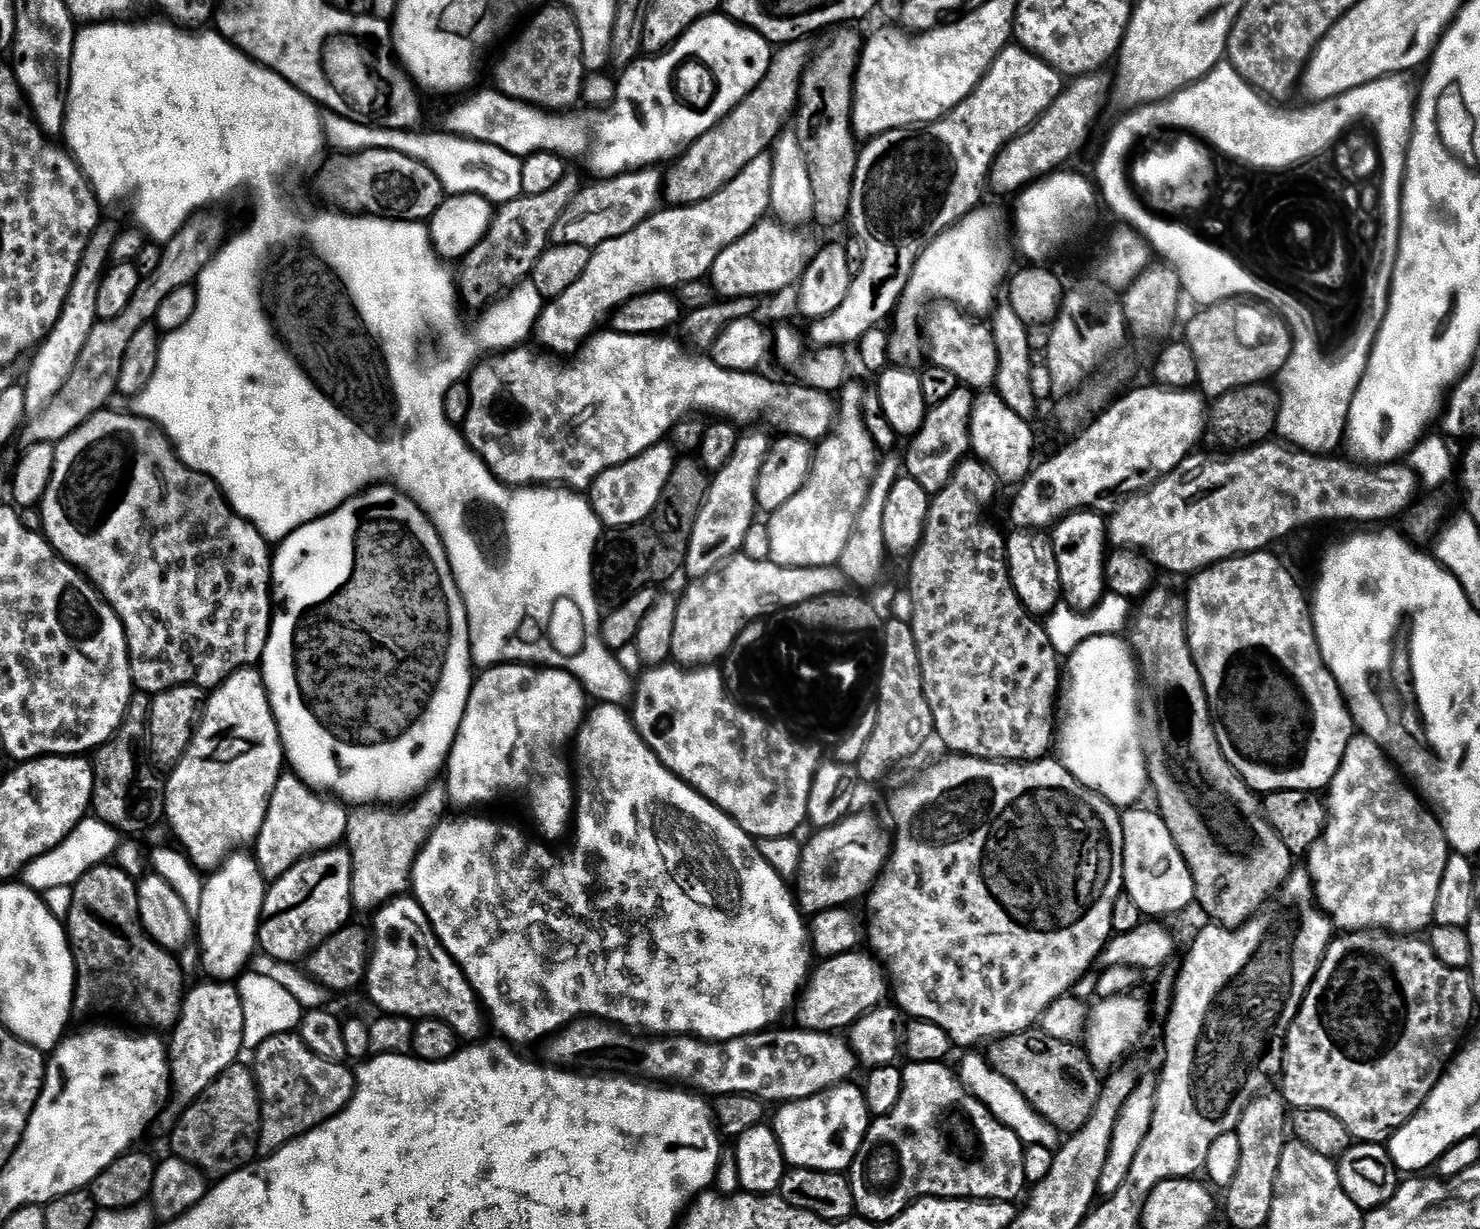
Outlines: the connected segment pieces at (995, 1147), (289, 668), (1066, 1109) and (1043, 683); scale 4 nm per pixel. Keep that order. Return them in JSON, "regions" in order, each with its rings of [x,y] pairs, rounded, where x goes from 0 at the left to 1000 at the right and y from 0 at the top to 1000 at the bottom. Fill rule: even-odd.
{"regions":[[[[647,877],[646,878],[646,887],[647,887],[647,893],[645,897],[642,897],[642,903],[650,903],[655,910],[655,913],[664,929],[664,945],[655,947],[654,945],[649,943],[647,938],[634,939],[632,942],[636,944],[635,947],[639,947],[639,949],[630,949],[630,954],[624,952],[624,955],[630,955],[630,959],[622,959],[623,954],[620,954],[620,949],[627,950],[626,949],[626,944],[628,943],[626,942],[627,934],[630,934],[630,939],[632,939],[634,936],[631,936],[631,934],[635,933],[635,925],[620,920],[618,923],[619,928],[614,930],[614,967],[615,973],[619,977],[624,975],[650,976],[657,976],[657,970],[658,970],[658,973],[659,972],[665,972],[665,976],[687,977],[687,974],[695,965],[693,959],[692,935],[693,932],[684,919],[672,910],[670,904],[666,899],[655,891],[651,882]]],[[[252,395],[244,400],[234,407],[230,413],[226,413],[223,418],[199,431],[193,439],[189,440],[184,454],[184,491],[186,500],[180,522],[177,546],[178,557],[184,569],[184,580],[186,583],[189,600],[192,601],[193,618],[200,631],[211,641],[238,656],[276,653],[283,648],[302,622],[320,556],[316,497],[308,476],[300,439],[291,421],[277,404],[267,395]]],[[[705,841],[680,843],[674,847],[669,856],[671,869],[676,872],[705,911],[711,915],[714,922],[730,921],[741,906],[745,888],[745,878],[741,873],[741,867],[729,849],[722,849]]],[[[652,373],[645,382],[642,392],[635,400],[630,404],[630,411],[626,421],[626,431],[619,447],[616,456],[616,475],[619,488],[619,496],[616,504],[618,519],[620,526],[620,532],[623,539],[624,559],[627,561],[627,570],[632,585],[632,598],[641,609],[641,613],[648,614],[651,617],[661,618],[674,618],[676,620],[699,620],[706,618],[711,611],[712,600],[715,596],[715,567],[718,563],[718,537],[714,532],[714,524],[710,521],[709,512],[701,502],[695,498],[684,476],[682,464],[681,463],[681,444],[679,434],[670,430],[665,424],[665,413],[673,404],[674,388],[669,378],[659,373]]]]}

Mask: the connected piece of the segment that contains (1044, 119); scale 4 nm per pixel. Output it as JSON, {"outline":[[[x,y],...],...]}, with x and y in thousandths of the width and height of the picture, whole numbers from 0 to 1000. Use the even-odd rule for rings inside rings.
{"outline":[[[748,58],[736,59],[734,62],[728,62],[720,71],[709,88],[707,88],[697,103],[687,111],[686,114],[678,120],[675,129],[670,135],[670,142],[669,144],[669,153],[673,156],[684,156],[683,158],[689,157],[690,155],[695,152],[695,150],[699,150],[701,146],[705,146],[707,143],[711,142],[711,140],[718,138],[719,133],[724,129],[726,124],[730,124],[735,117],[735,113],[738,111],[738,107],[741,104],[741,100],[746,94],[746,90],[749,88],[749,77],[751,75],[751,65],[748,62]]]}

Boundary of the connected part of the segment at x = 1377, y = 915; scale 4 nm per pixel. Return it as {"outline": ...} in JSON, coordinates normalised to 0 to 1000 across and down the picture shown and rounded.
{"outline":[[[921,597],[917,598],[911,605],[910,614],[908,616],[908,622],[905,624],[905,629],[899,636],[899,644],[896,648],[896,653],[899,657],[900,662],[893,681],[895,697],[893,698],[892,704],[888,706],[888,710],[893,717],[894,725],[895,723],[897,725],[897,736],[896,735],[896,739],[901,748],[902,754],[905,757],[932,755],[944,760],[961,759],[961,755],[964,754],[963,756],[964,756],[970,749],[969,737],[972,737],[972,721],[974,721],[974,711],[977,711],[977,701],[980,696],[978,683],[976,678],[975,672],[973,670],[971,662],[952,640],[949,632],[945,627],[944,622],[941,621],[938,613],[934,609],[932,609],[926,600]]]}

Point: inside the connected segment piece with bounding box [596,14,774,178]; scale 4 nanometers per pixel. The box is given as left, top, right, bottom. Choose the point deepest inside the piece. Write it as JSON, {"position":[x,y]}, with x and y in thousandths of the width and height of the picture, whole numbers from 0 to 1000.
{"position":[448,85]}

